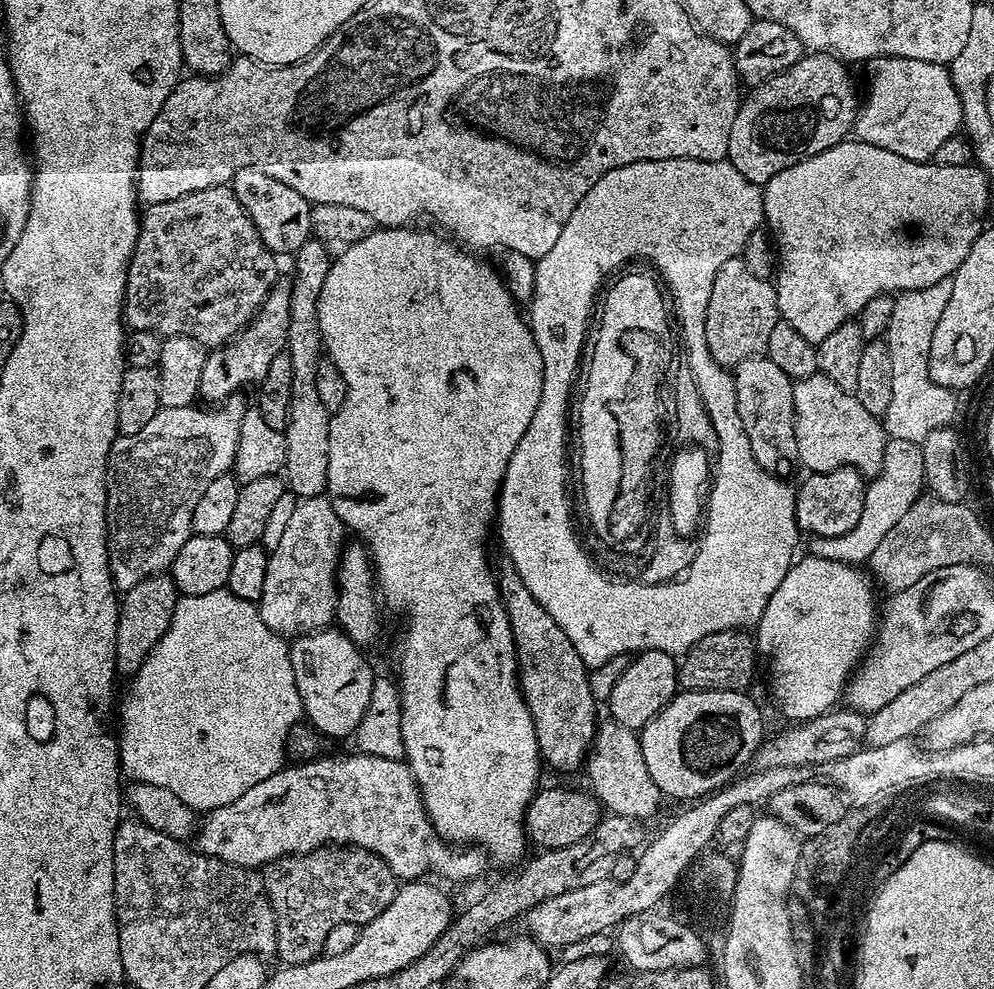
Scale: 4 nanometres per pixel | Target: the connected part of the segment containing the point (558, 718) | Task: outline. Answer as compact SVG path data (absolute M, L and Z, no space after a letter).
M507 562L501 564L501 568L498 568L500 598L504 601L504 608L508 611L508 617L512 623L520 690L524 693L524 700L532 715L536 741L540 747L543 763L547 767L549 764L550 767L557 768L560 772L572 772L579 764L581 767L587 761L598 727L598 719L596 720L598 703L594 694L591 693L589 669L584 667L578 650L574 650L574 646L570 642L570 638L566 638L562 626L558 626L558 622L554 622L554 618L550 618L548 611L536 601L534 594L530 594L530 590L526 590L515 566Z

